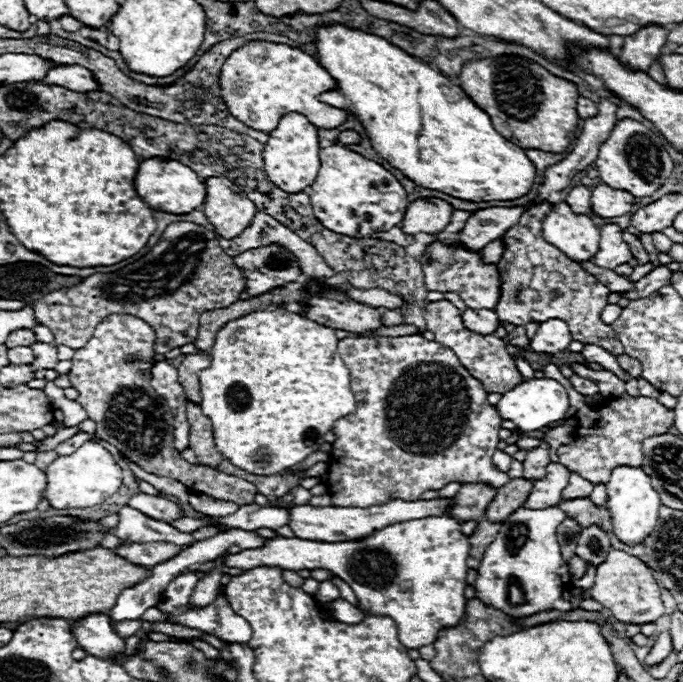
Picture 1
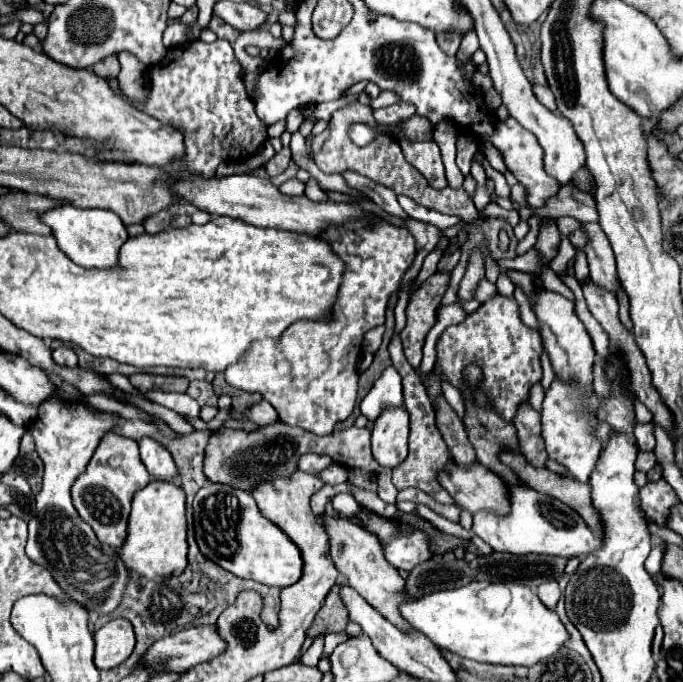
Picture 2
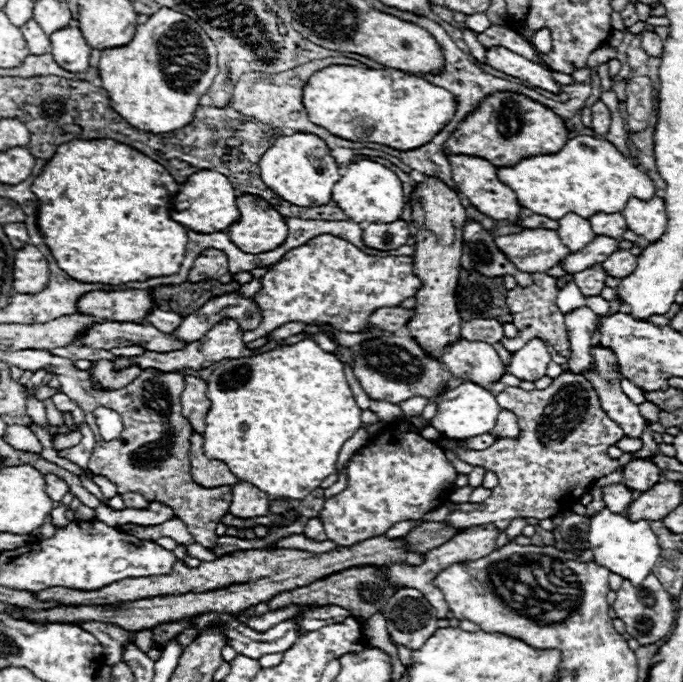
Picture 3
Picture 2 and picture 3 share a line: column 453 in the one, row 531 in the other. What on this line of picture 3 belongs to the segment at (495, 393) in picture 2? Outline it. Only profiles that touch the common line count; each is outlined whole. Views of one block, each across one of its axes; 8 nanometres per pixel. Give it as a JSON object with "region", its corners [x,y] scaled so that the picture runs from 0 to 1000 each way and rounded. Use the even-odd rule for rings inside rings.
{"region":[[[568,622],[545,648],[539,648],[539,654],[527,657],[512,672],[510,713],[498,724],[477,733],[474,748],[469,751],[469,762],[474,768],[480,792],[495,795],[498,801],[515,801],[536,789],[562,783],[580,765],[600,760],[609,762],[618,760],[624,751],[644,745],[653,736],[653,730],[662,724],[665,707],[668,707],[668,689],[659,683],[659,677],[650,669],[650,660],[641,651],[621,645],[615,636],[606,633],[586,633],[580,622]]]}

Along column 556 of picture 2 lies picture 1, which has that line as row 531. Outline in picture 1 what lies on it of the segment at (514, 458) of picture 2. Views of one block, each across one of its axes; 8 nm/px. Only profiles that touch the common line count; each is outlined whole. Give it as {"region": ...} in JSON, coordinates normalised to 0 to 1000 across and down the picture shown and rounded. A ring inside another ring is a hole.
{"region":[[[703,762],[694,783],[688,786],[688,821],[685,821],[685,830],[688,833],[697,833],[712,809],[712,804],[723,795],[726,783],[732,780],[732,765],[717,765],[717,762]]]}

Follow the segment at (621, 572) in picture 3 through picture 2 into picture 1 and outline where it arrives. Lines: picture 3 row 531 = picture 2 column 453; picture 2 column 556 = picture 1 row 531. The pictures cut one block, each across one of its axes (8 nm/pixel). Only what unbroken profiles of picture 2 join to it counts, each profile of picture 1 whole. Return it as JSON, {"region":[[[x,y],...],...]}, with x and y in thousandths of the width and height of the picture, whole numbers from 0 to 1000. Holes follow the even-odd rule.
{"region":[[[902,683],[893,695],[887,716],[890,716],[887,739],[896,754],[899,780],[905,783],[905,789],[911,789],[917,798],[943,795],[943,789],[952,786],[952,780],[960,771],[966,745],[966,727],[955,716],[955,701],[937,683]]]}

